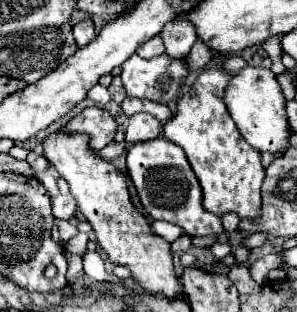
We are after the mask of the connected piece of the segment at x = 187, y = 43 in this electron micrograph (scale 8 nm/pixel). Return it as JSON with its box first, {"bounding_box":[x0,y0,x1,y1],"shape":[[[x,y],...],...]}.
{"bounding_box":[159,16,197,58],"shape":[[[179,16],[167,22],[159,36],[163,38],[167,54],[171,58],[185,58],[197,40],[197,34],[193,34],[193,24],[185,22],[185,18]]]}

